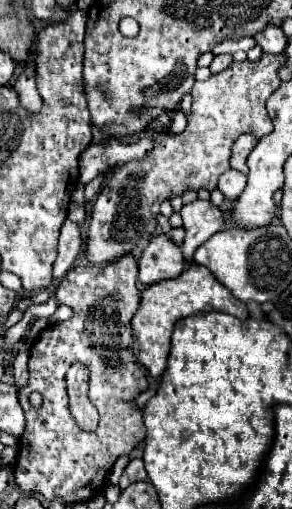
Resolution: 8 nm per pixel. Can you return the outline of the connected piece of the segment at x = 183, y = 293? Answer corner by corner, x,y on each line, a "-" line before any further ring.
193,264
173,280
167,282
163,280
161,284
153,284
153,288
145,288
145,292
141,294
141,306
133,316
133,330
135,330
133,354
151,372
153,378
161,380
165,372
175,324
185,316
195,316
199,312
225,312
239,320
245,320
249,316
247,304
237,300
221,282
215,280
215,276
205,266
199,264

